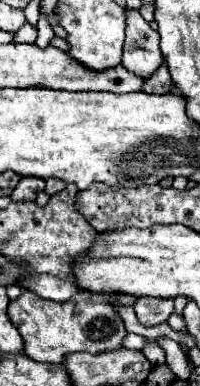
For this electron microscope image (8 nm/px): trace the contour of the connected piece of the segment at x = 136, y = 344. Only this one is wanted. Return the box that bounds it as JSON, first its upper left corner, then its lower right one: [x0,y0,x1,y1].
[123,333,146,350]

